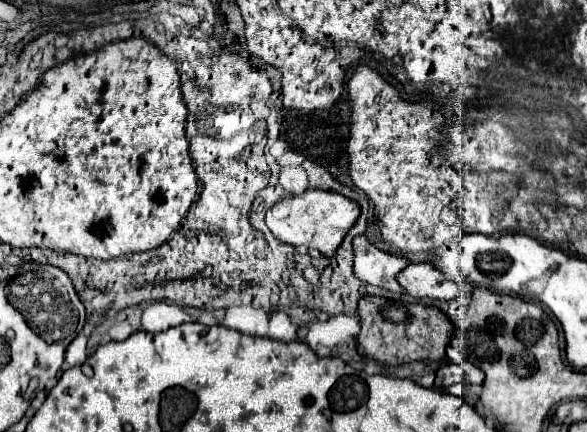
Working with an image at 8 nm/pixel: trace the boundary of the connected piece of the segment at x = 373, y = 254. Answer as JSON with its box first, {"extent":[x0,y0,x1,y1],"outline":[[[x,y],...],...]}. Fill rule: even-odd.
{"extent":[353,235,409,293],"outline":[[[365,235],[353,239],[353,269],[355,275],[369,283],[393,293],[403,293],[403,287],[397,283],[397,273],[409,265],[405,257],[389,255],[373,247]]]}

